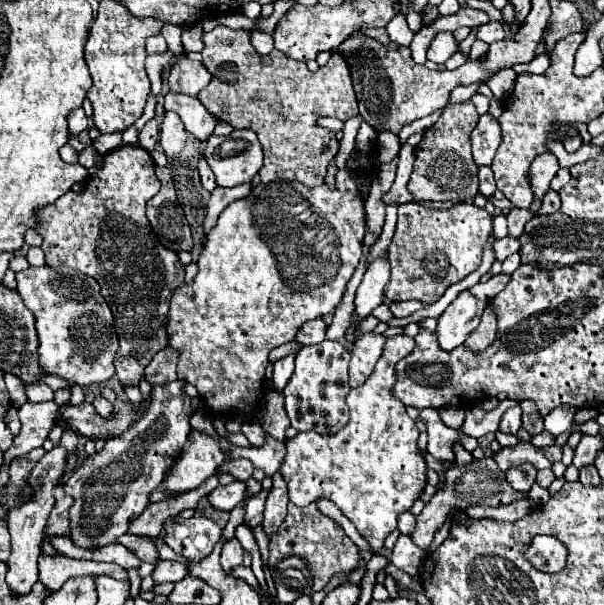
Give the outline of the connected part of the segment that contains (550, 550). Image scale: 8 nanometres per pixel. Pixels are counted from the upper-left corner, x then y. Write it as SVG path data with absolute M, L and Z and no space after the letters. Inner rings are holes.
M534 535L528 549L524 551L524 557L538 571L556 573L556 571L562 571L562 567L566 567L568 551L552 535Z

